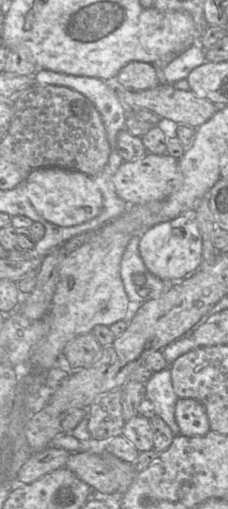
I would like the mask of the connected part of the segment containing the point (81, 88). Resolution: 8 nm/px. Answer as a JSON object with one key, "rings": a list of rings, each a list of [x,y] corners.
{"rings":[[[38,69],[33,75],[37,84],[68,87],[88,98],[100,113],[108,140],[114,147],[117,134],[125,129],[127,107],[118,96],[117,87],[99,78],[76,76]]]}

